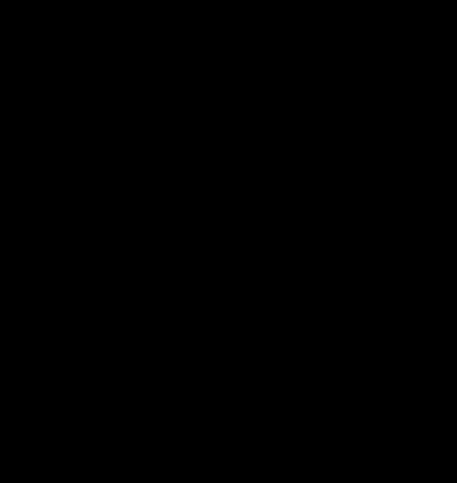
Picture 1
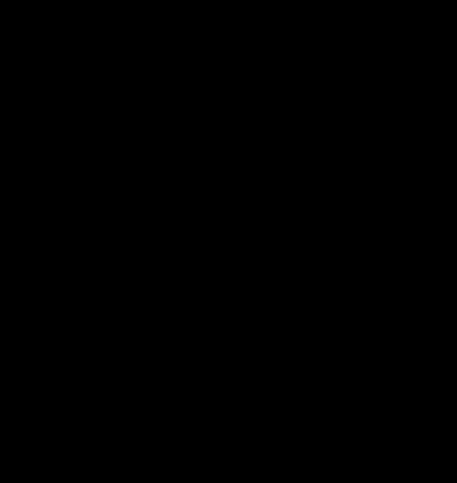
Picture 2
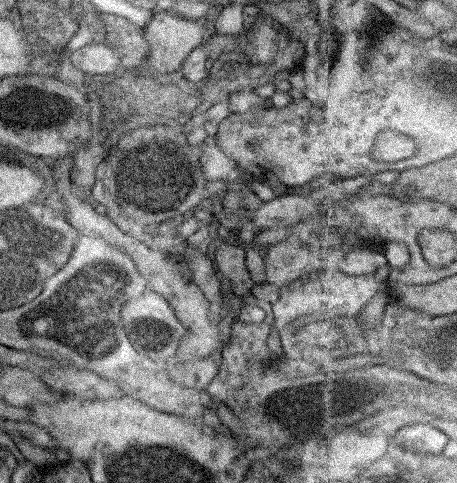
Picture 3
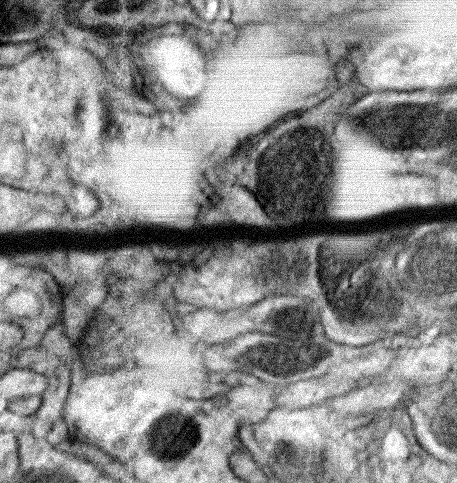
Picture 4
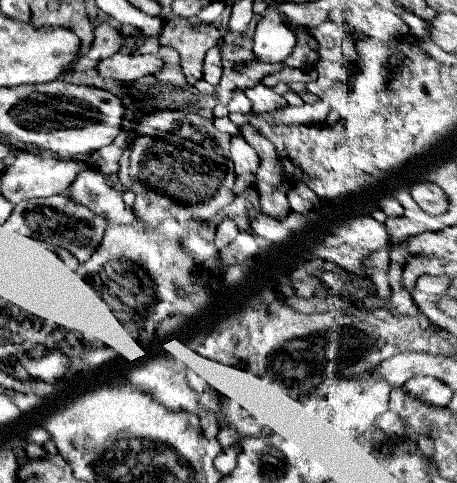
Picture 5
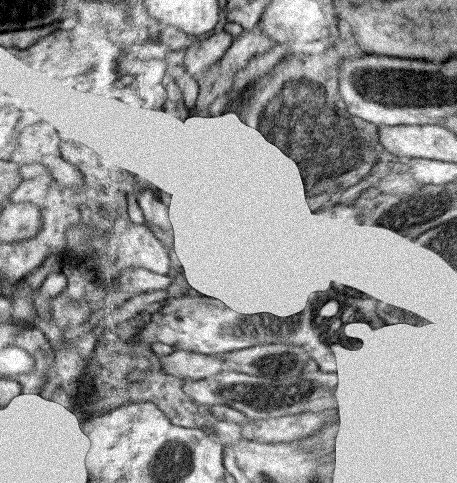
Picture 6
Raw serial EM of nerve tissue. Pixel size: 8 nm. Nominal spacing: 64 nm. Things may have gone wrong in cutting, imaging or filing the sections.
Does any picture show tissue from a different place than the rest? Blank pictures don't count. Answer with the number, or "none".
none

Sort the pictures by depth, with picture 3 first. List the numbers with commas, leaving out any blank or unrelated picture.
3, 5, 4, 6

